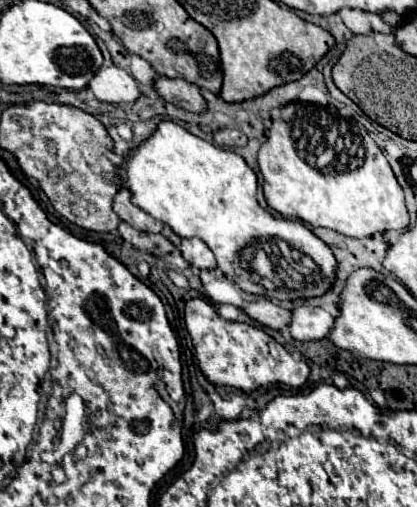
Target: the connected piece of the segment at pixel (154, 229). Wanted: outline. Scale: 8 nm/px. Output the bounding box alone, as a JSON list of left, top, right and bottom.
[113,188,165,234]

